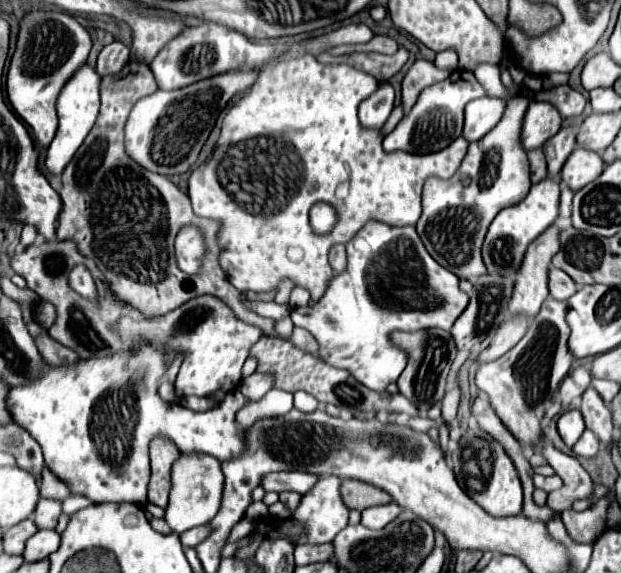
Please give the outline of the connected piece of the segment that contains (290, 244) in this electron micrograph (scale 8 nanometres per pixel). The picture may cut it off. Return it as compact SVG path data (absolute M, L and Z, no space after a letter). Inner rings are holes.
M310 61L310 65L294 65L294 67L286 67L286 71L264 71L260 73L260 77L256 79L256 83L232 105L232 109L226 113L224 117L224 123L222 123L222 129L220 129L220 137L218 137L218 143L216 143L216 149L212 151L212 155L204 161L204 165L200 165L196 169L196 173L192 173L192 177L188 179L188 193L190 193L190 201L192 201L192 209L194 213L203 218L209 218L212 220L222 221L222 231L220 231L220 243L224 247L222 251L222 259L220 259L220 265L224 267L224 271L228 273L228 279L232 281L232 285L236 289L242 289L244 291L274 291L278 287L278 283L282 279L292 279L296 281L298 287L304 287L310 291L312 299L318 301L326 287L328 287L328 281L334 277L334 271L328 263L328 253L334 245L342 243L346 245L350 239L356 237L356 233L370 221L382 221L386 225L392 225L392 227L404 227L404 225L416 225L416 221L420 219L422 215L422 185L426 183L428 177L440 177L440 179L448 179L456 173L456 169L460 167L464 155L466 155L466 149L468 149L468 143L464 141L464 137L458 137L456 141L452 141L444 151L440 153L428 153L428 155L410 155L408 152L397 151L387 153L382 149L382 143L380 143L380 133L372 133L372 131L366 131L364 127L360 127L360 121L358 121L358 107L360 103L370 97L376 89L378 89L378 79L372 77L370 73L364 73L364 71L356 71L354 67L350 65L326 65L326 63L320 63L320 61ZM340 183L348 183L350 185L350 193L346 199L336 199L336 187ZM318 201L326 201L326 203L332 203L336 209L338 209L338 215L340 215L340 221L336 225L336 229L326 235L326 237L320 237L312 231L310 227L310 219L308 219L308 211L314 203Z

